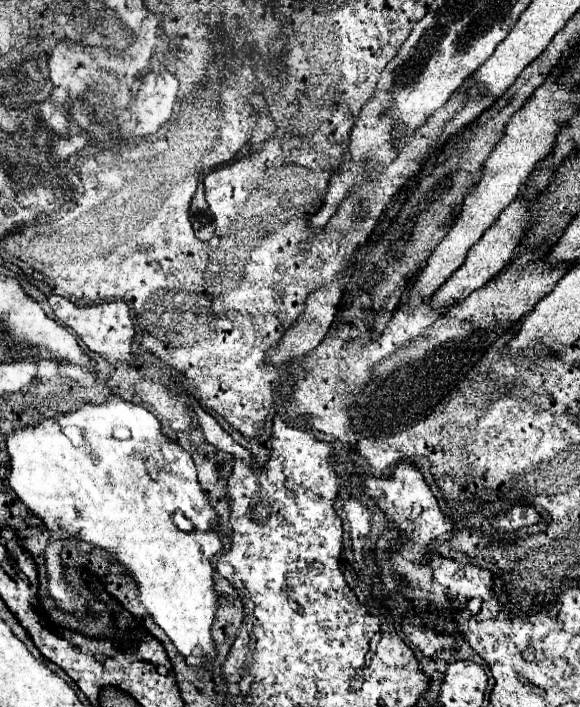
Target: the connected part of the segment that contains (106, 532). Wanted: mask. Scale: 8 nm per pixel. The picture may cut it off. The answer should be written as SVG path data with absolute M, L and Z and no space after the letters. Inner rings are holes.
M112 392L110 400L104 404L86 404L72 414L48 418L38 426L8 434L6 446L12 464L10 486L54 534L54 542L46 552L46 592L54 600L56 610L76 617L86 616L92 611L86 600L76 590L72 590L66 580L62 560L64 542L76 538L80 542L92 544L94 548L100 548L126 570L126 574L138 586L140 604L146 608L154 624L158 624L174 642L190 668L204 668L206 660L216 660L218 652L212 638L212 624L218 610L218 592L214 590L212 560L222 552L220 532L216 530L218 514L200 488L196 466L190 454L162 434L158 418L144 406L124 402L118 394ZM176 510L182 510L184 516L194 524L192 532L182 532L172 522L172 514Z

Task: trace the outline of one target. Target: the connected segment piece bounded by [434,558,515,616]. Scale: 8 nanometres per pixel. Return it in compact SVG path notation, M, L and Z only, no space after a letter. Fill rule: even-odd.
M440 558L434 568L436 568L434 570L436 582L444 584L450 590L452 598L470 600L474 596L481 595L483 601L477 616L515 616L500 609L499 603L496 602L490 586L494 577L492 572L482 570L478 566L470 566L470 564L464 566L448 558Z

